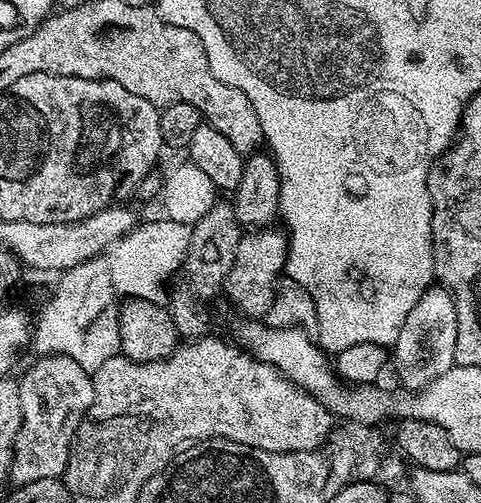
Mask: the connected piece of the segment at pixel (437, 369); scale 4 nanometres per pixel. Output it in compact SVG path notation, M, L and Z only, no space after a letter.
M439 285L428 286L421 299L415 301L413 311L406 316L401 334L393 346L393 367L402 385L410 392L418 392L439 378L455 364L457 343L457 311L451 296Z

